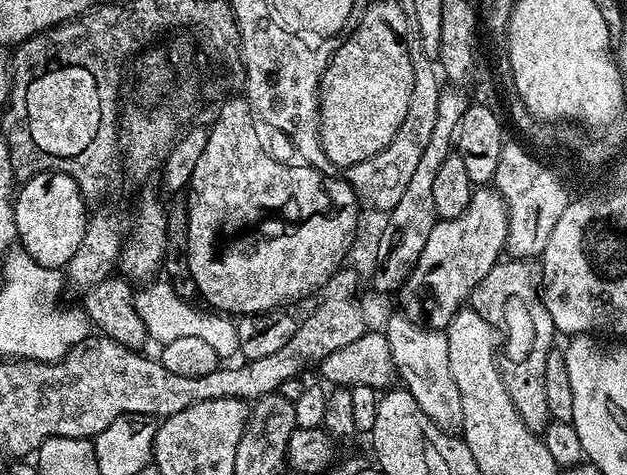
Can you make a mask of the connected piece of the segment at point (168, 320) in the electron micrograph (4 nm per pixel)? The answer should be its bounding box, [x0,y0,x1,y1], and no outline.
[133,280,239,359]

